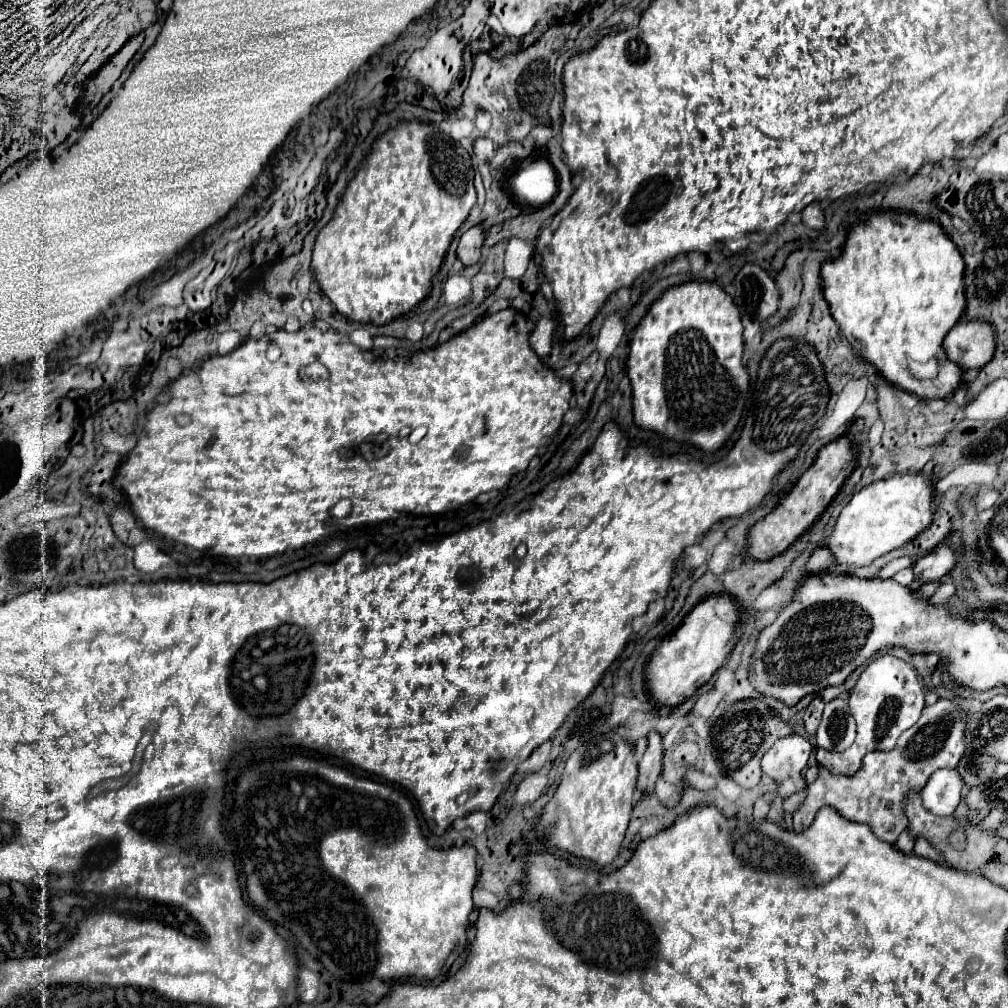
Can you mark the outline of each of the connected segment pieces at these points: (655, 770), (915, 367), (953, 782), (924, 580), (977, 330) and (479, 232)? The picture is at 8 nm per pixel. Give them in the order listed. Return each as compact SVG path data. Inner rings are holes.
M650 732L648 736L648 748L638 764L638 784L636 788L642 794L652 794L658 776L662 774L662 738L658 732Z
M930 358L928 362L920 364L920 362L914 362L914 360L908 360L908 368L910 368L910 376L916 378L916 380L932 380L938 376L938 358Z
M938 770L920 790L922 806L938 816L952 816L960 804L960 790L964 782L956 770Z
M948 542L938 544L932 552L920 556L914 564L914 580L918 584L930 584L940 582L942 576L946 576L956 564L956 552L950 550Z
M984 320L958 322L944 338L948 358L956 360L964 370L986 366L994 356L994 348L994 328Z
M474 226L468 232L462 234L460 244L458 244L458 260L464 262L464 266L472 266L480 260L480 248L484 244L484 230L482 226Z

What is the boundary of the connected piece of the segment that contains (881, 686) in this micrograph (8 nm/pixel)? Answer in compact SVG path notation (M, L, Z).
M884 656L874 660L862 672L858 684L850 692L850 712L858 724L858 734L854 744L844 752L830 752L830 750L816 750L818 764L828 768L830 772L852 776L860 766L862 758L872 750L892 750L896 746L898 736L908 730L920 718L924 710L924 694L926 688L920 682L916 670L898 660L894 656Z

